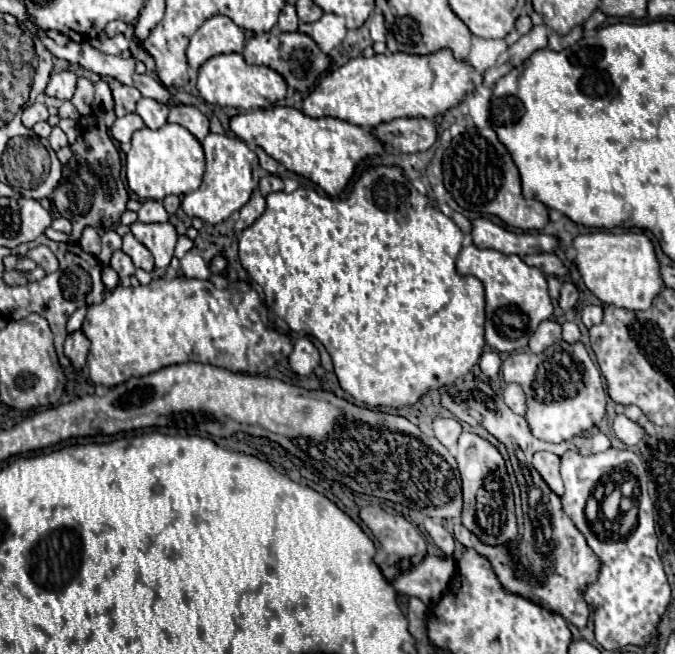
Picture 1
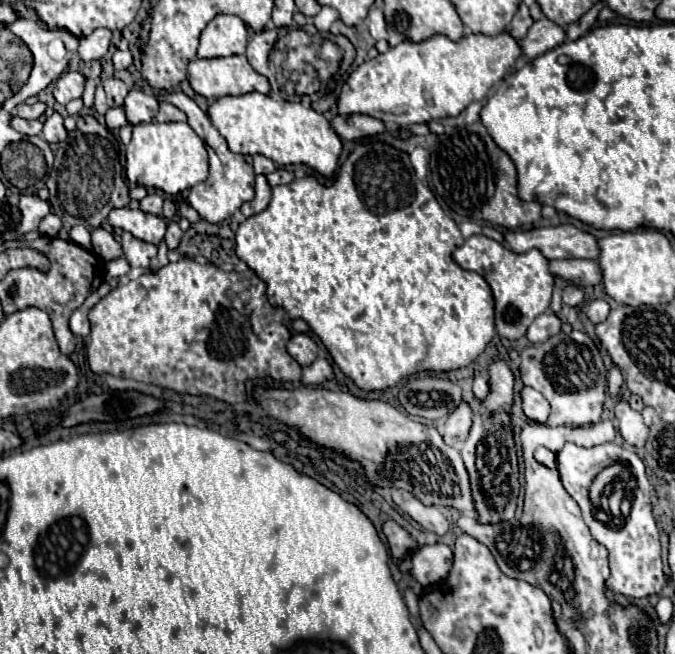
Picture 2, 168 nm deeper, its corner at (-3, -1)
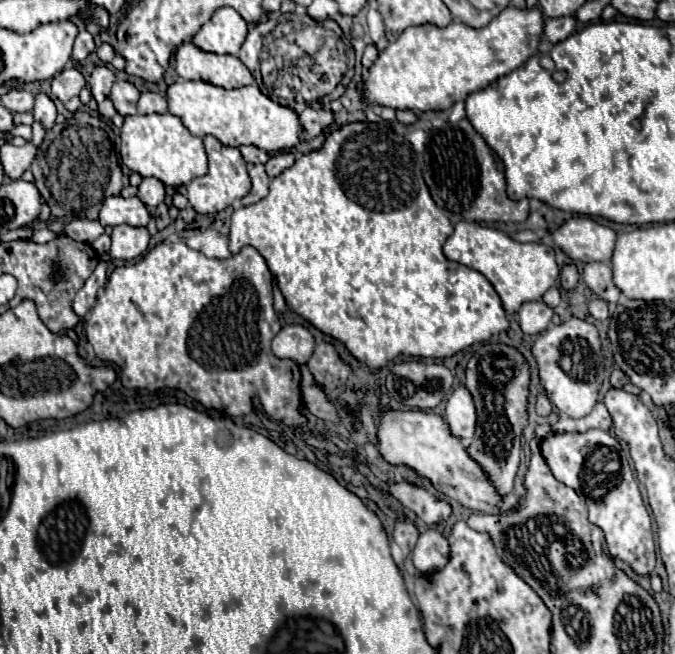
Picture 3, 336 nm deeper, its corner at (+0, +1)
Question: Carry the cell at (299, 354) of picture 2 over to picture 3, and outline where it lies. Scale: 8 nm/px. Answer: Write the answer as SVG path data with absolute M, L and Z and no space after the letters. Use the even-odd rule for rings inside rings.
M286 325L272 341L272 351L280 359L292 359L298 365L306 365L314 349L312 333L302 325Z

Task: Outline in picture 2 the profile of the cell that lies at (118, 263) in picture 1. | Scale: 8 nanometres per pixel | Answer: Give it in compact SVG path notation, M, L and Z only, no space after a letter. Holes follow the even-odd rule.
M97 227L91 231L91 237L93 237L93 247L95 247L97 257L101 257L103 261L121 257L121 245L113 239L113 235L107 229Z

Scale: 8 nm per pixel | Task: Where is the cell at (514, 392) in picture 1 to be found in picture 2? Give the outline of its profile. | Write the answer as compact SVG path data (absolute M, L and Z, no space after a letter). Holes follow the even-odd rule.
M525 387L521 391L521 399L523 399L523 411L525 415L531 419L531 421L537 421L537 423L547 423L547 417L549 417L549 403L547 399L535 391L533 387Z

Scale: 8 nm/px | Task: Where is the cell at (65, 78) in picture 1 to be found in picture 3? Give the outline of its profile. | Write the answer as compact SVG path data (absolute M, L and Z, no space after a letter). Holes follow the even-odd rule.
M70 67L70 69L62 69L58 75L54 75L54 79L52 79L52 93L62 103L66 103L74 95L78 95L84 85L86 85L86 81L80 75L80 71L74 69L74 67Z

